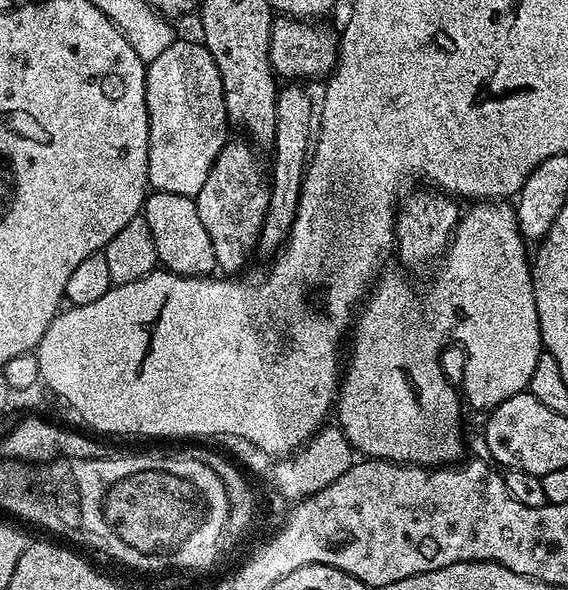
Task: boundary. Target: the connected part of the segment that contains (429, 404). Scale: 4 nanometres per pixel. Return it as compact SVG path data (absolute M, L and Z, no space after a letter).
M490 198L474 203L473 208L464 209L463 215L452 231L452 237L448 247L444 249L440 257L441 269L434 274L433 280L426 284L412 284L405 276L393 272L390 276L382 275L372 285L371 291L364 297L359 311L351 324L351 339L347 344L347 360L349 365L344 365L343 375L339 380L339 387L335 397L336 423L349 445L362 457L374 460L391 460L394 464L419 464L422 466L449 466L462 455L461 452L461 400L457 397L455 389L449 385L445 372L441 369L441 351L445 348L448 340L454 340L461 344L465 351L465 396L477 408L492 410L503 403L507 398L526 391L531 382L531 373L535 370L535 362L539 362L539 354L543 350L541 343L541 331L539 330L539 314L535 310L535 294L533 293L533 274L531 271L530 253L525 253L527 241L521 235L521 227L517 225L517 214L514 205L509 202L502 202L497 198Z

